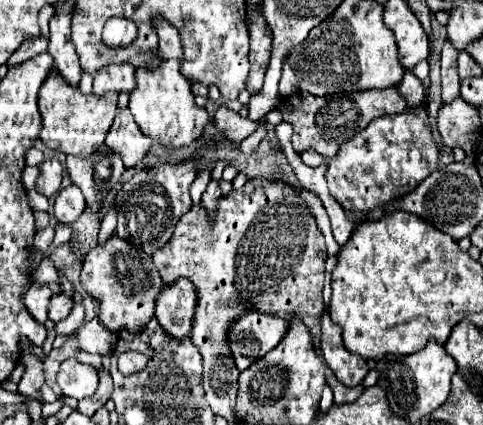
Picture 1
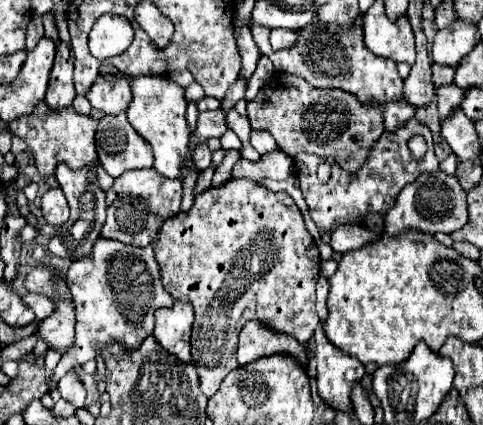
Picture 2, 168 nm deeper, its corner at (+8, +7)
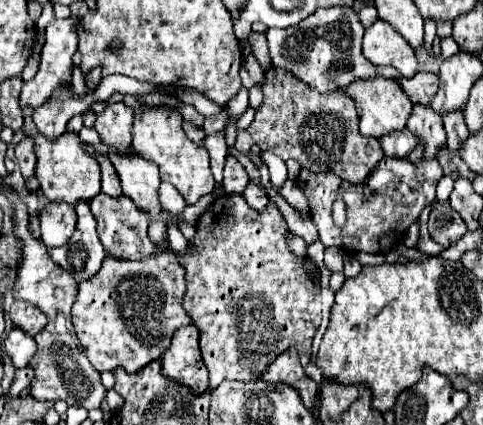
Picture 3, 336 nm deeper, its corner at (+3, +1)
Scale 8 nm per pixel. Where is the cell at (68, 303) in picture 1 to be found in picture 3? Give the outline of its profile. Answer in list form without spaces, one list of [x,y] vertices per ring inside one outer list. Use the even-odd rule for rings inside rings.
[[[17,300],[11,310],[9,310],[9,316],[13,320],[15,326],[23,328],[25,332],[29,334],[37,334],[39,330],[43,330],[47,326],[47,316],[33,304],[27,304],[23,300]]]

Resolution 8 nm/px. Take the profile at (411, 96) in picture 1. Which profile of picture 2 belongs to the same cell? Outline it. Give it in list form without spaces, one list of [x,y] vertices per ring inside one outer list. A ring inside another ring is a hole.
[[[398,100],[398,102],[392,102],[392,104],[386,104],[384,106],[384,130],[386,132],[396,132],[398,128],[402,128],[410,118],[414,118],[414,106],[410,108],[408,102],[404,100]]]

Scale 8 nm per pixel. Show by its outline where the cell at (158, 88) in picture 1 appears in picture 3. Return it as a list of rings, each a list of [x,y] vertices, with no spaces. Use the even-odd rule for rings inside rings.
[[[141,108],[135,114],[131,146],[139,156],[155,162],[161,170],[161,180],[173,184],[187,204],[195,204],[201,196],[213,192],[213,174],[209,168],[209,154],[205,148],[193,144],[183,132],[183,116],[177,108]]]

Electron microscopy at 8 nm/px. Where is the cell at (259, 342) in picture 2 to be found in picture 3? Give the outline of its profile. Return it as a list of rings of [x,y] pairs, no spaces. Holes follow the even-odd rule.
[[[289,348],[285,350],[283,354],[279,354],[261,374],[261,378],[265,382],[285,382],[289,386],[293,386],[299,394],[301,394],[301,400],[307,408],[313,406],[313,400],[315,400],[315,394],[317,394],[317,384],[315,380],[311,380],[303,366],[299,364],[299,354],[297,350]]]

